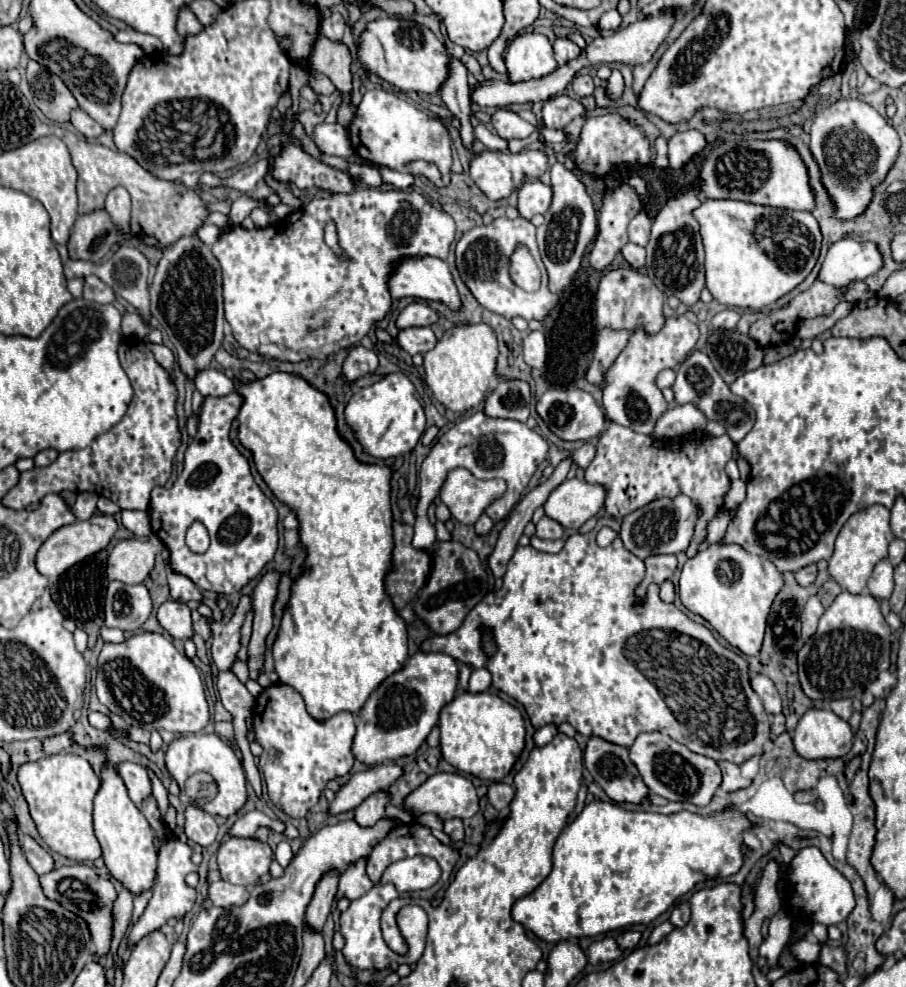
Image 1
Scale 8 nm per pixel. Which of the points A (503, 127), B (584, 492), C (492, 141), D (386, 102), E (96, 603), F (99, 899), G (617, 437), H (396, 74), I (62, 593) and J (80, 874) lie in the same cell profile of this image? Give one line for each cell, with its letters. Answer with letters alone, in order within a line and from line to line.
A
B
C
D
E I
F J
G
H

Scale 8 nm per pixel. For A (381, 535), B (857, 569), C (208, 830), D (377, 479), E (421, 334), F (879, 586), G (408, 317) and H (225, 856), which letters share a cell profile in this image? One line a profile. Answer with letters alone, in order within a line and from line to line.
A D
B
C
E
F
G
H

